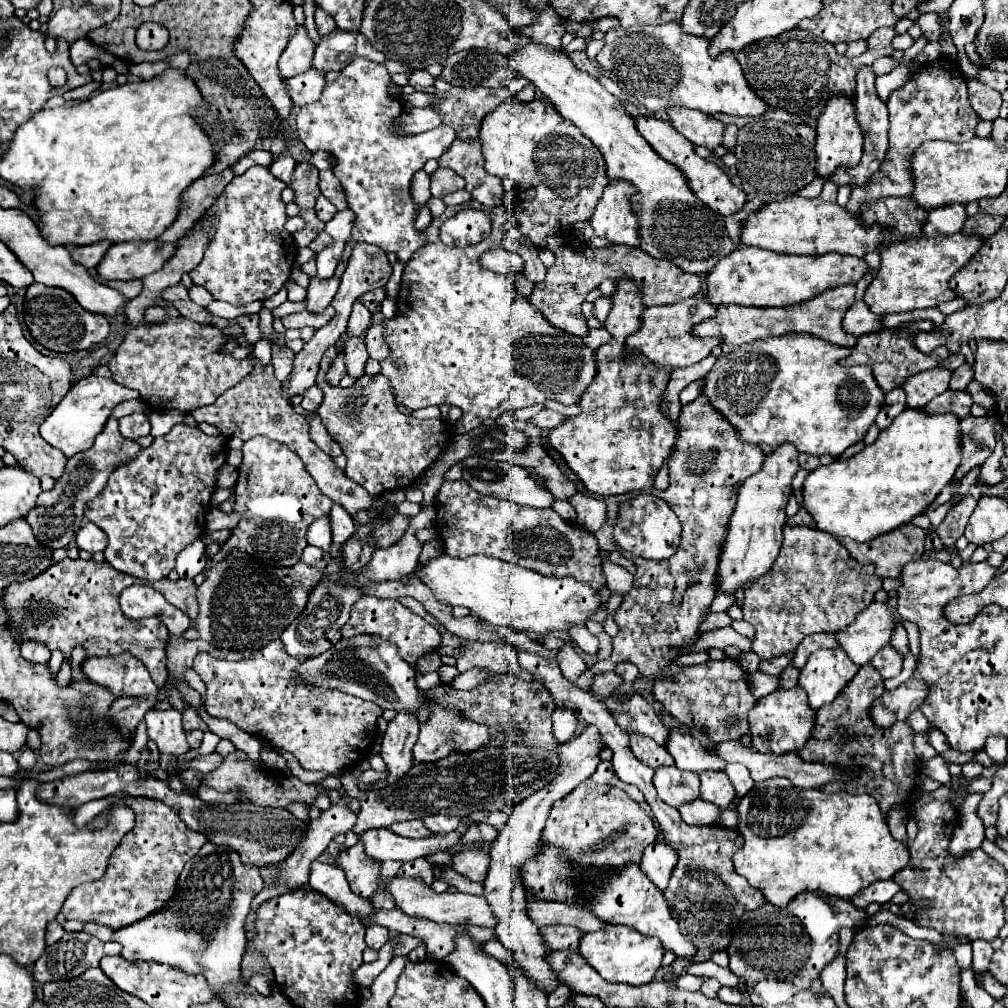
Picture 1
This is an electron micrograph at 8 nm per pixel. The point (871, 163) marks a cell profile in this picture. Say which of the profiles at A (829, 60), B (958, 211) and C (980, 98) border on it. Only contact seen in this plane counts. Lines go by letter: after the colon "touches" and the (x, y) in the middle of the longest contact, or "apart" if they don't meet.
A: touches (856, 81)
B: apart
C: apart

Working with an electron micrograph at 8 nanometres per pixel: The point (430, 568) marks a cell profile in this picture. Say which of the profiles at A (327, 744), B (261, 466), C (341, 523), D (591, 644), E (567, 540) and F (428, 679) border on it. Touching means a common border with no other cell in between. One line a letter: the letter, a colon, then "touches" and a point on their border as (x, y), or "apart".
A: apart
B: apart
C: apart
D: touches (575, 624)
E: touches (523, 567)
F: apart

